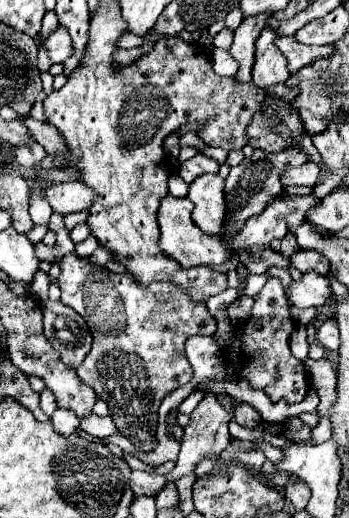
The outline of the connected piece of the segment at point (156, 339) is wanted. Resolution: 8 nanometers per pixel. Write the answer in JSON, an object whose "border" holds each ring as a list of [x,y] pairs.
{"border":[[[77,253],[65,255],[59,261],[59,267],[61,275],[57,283],[61,289],[61,301],[87,321],[93,335],[93,349],[81,367],[77,367],[77,375],[85,385],[95,389],[99,399],[107,401],[115,425],[143,443],[141,451],[153,449],[157,445],[153,429],[157,425],[157,409],[163,397],[193,379],[193,367],[185,357],[183,345],[193,335],[213,335],[215,319],[211,319],[205,303],[195,301],[183,291],[183,287],[177,287],[171,281],[153,281],[145,287],[133,275],[111,273],[105,267],[91,263],[87,257],[79,257]]]}

